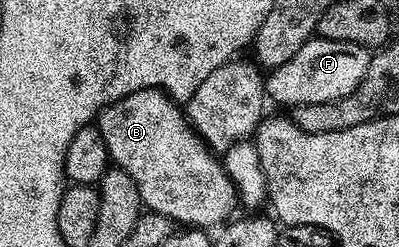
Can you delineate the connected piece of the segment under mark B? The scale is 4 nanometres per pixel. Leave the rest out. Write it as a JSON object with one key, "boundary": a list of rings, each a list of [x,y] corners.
{"boundary":[[[150,87],[129,93],[127,99],[118,99],[99,112],[97,126],[107,146],[108,160],[133,177],[148,212],[164,215],[176,224],[195,229],[212,229],[233,215],[231,213],[237,207],[237,196],[231,178],[222,167],[222,162],[196,134],[184,108],[166,91]]]}

